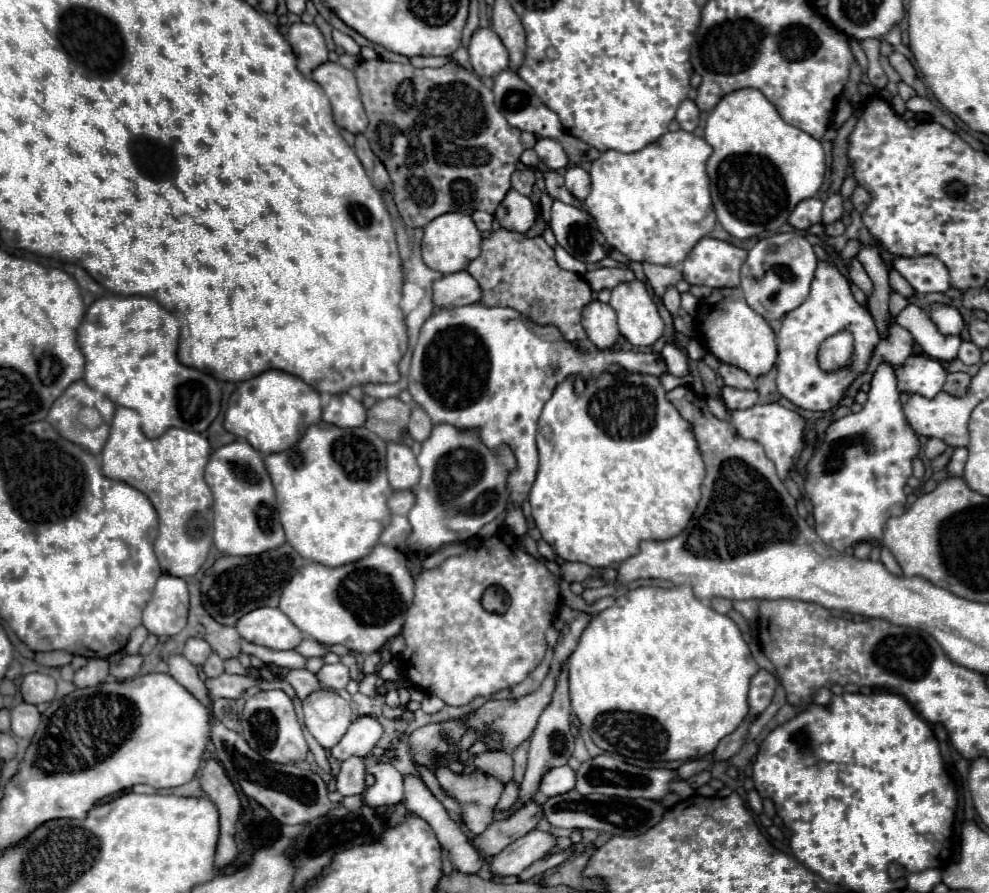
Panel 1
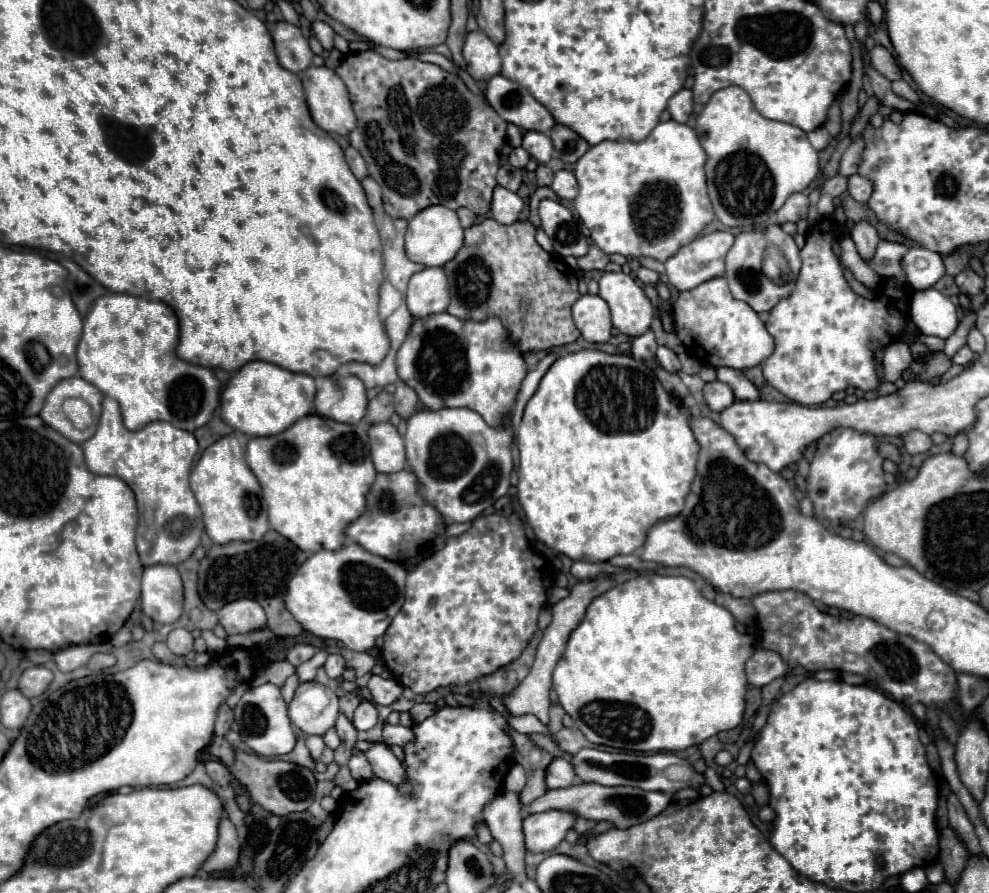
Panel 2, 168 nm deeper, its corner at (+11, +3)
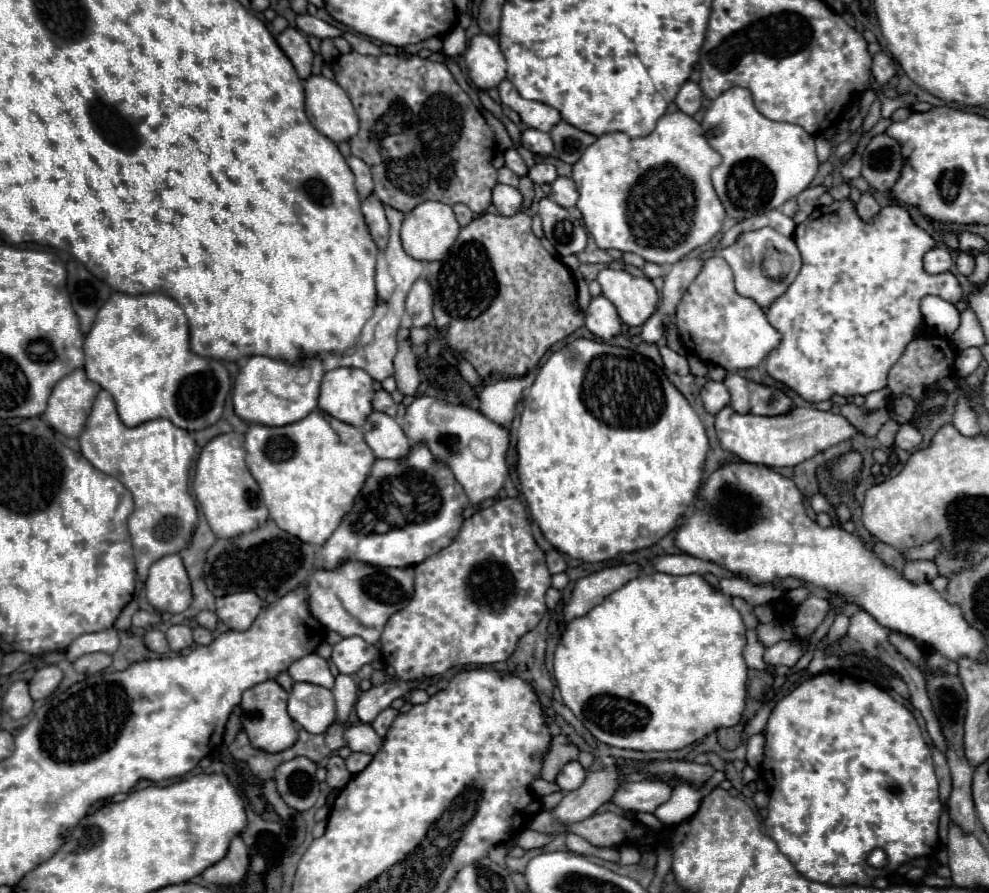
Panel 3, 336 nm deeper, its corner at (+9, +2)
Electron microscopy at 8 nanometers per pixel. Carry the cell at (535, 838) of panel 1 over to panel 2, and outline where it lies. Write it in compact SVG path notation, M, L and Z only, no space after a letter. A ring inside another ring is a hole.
M552 811L552 813L528 815L522 823L526 849L532 853L544 853L556 849L574 821L576 817L572 817L572 813Z

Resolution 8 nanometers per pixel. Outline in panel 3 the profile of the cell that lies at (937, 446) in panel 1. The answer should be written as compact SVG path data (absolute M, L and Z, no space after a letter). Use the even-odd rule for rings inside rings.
M902 424L900 430L896 432L896 446L902 448L902 450L908 450L908 452L914 452L922 442L922 434L910 424Z

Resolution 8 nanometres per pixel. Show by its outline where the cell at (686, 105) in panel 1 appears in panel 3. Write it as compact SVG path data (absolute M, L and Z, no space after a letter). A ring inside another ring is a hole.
M686 82L682 88L680 88L680 92L678 92L678 96L676 96L676 104L678 104L678 108L684 112L684 114L696 114L698 112L698 108L702 106L702 90L700 90L700 86L696 84L696 82Z

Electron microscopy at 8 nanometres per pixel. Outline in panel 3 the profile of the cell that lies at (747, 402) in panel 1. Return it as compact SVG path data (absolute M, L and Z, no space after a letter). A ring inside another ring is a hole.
M708 380L704 384L704 388L700 390L700 396L702 396L706 412L710 412L710 414L716 414L730 402L730 394L728 394L726 386L722 382L714 382L714 380Z

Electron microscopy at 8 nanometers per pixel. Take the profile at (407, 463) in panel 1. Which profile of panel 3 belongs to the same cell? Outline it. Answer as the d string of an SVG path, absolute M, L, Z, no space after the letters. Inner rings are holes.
M372 412L366 418L366 424L362 426L366 444L372 448L376 458L404 458L410 450L410 440L406 434L402 434L400 424L396 418L382 414L382 412Z

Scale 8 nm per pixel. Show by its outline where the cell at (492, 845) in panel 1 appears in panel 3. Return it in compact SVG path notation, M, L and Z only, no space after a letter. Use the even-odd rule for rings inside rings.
M564 734L554 736L552 742L550 742L550 750L548 750L546 758L544 758L540 778L548 780L548 782L554 782L554 778L558 776L562 766L572 762L572 760L578 760L578 754L580 754L580 750Z

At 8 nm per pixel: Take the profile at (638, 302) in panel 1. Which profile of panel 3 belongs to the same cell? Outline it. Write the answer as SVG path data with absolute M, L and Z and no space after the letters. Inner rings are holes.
M604 268L598 272L598 282L602 294L616 306L618 316L628 326L642 326L658 308L658 292L646 276Z

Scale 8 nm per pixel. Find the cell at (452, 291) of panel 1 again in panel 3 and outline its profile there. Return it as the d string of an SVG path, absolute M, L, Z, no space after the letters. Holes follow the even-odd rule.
M420 278L418 282L414 282L412 290L406 296L406 312L412 316L414 326L422 328L432 324L432 304L434 298L430 294L430 286L426 286L426 280Z

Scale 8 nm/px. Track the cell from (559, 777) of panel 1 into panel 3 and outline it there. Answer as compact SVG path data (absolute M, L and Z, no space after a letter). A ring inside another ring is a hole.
M568 762L562 772L558 774L556 778L556 784L564 790L564 792L570 792L570 790L578 790L582 786L586 778L586 770L580 766L580 762Z

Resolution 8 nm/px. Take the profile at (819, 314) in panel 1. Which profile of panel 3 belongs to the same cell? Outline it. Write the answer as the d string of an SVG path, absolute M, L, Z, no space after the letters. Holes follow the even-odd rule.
M850 198L846 200L840 200L840 202L832 202L830 206L818 206L804 222L800 222L794 230L794 242L802 254L802 270L798 272L796 280L788 286L788 290L776 298L770 308L766 310L766 316L768 316L768 322L782 334L782 340L780 344L766 356L766 370L772 378L784 382L786 386L790 386L792 390L796 390L804 400L808 402L822 402L822 400L830 400L834 394L838 396L866 396L874 390L882 390L886 388L886 376L888 376L888 370L898 362L898 358L902 356L904 348L916 338L920 326L924 324L924 318L922 318L922 312L920 312L920 300L928 294L932 296L938 296L938 298L944 298L946 302L952 302L956 304L958 300L962 300L962 288L956 280L956 276L952 272L942 272L942 274L928 274L924 270L924 254L928 250L932 250L936 246L936 240L926 232L922 230L910 216L910 212L904 208L904 206L898 206L898 204L890 204L890 206L884 206L880 208L880 212L870 220L870 222L862 222L860 216L856 214L856 206Z

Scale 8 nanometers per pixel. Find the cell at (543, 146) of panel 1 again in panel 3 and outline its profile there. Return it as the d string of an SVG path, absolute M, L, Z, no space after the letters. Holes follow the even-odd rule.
M528 128L522 132L522 146L534 154L540 154L540 156L548 156L554 152L554 144L550 142L550 134L534 130L534 128Z

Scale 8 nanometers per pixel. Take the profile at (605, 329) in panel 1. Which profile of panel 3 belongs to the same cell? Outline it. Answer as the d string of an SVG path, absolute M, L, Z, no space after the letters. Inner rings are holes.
M604 296L592 298L590 306L586 308L586 328L602 340L614 338L622 328L616 306Z

